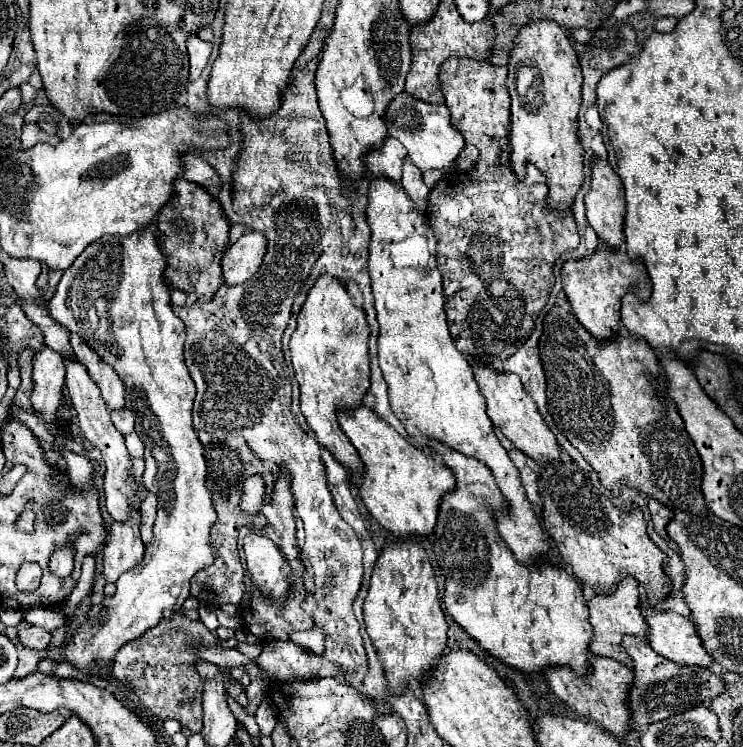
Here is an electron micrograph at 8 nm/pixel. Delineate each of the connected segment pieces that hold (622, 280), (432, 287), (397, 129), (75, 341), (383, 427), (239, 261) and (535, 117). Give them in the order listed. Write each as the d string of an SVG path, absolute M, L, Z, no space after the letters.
M599 244L595 252L587 254L585 258L567 260L561 268L561 280L573 314L595 338L611 338L619 332L621 296L629 286L637 286L639 296L643 298L651 294L643 260L631 260L625 248L609 248L605 244Z
M377 176L369 182L367 192L367 224L371 230L369 240L369 276L371 276L371 292L375 296L375 310L377 310L377 322L381 326L379 332L379 366L383 370L383 378L389 386L389 400L391 410L403 420L409 434L413 434L419 440L419 446L427 446L429 438L441 440L449 448L473 456L481 462L485 462L503 492L503 496L509 502L507 514L497 514L497 526L499 534L507 542L507 546L513 550L517 560L523 564L535 562L535 556L541 556L549 550L545 534L539 526L539 520L535 518L525 490L519 480L519 472L513 466L513 462L507 456L507 450L501 446L493 432L493 424L489 416L485 414L485 398L477 388L477 382L473 378L471 364L467 358L455 348L455 342L449 334L449 326L445 320L443 310L443 286L441 286L441 272L437 268L437 236L423 212L415 206L415 202L407 196L403 186L395 180L389 180L385 176Z
M401 92L389 102L385 112L385 124L387 124L387 134L397 138L407 148L413 164L419 170L429 170L429 168L437 168L441 172L455 170L453 162L457 154L463 150L465 140L459 132L455 132L455 128L451 128L445 104L429 104L423 100L415 100L407 92Z
M71 334L71 346L73 346L77 360L87 368L91 380L101 390L101 398L105 400L107 408L111 412L123 410L125 408L125 398L123 398L125 388L123 388L123 382L119 380L119 376L115 376L113 368L103 364L103 360L77 334Z
M363 404L359 408L339 410L337 414L341 430L347 434L351 444L357 448L359 458L365 466L359 496L371 516L387 530L397 536L407 534L431 534L437 522L439 500L445 492L455 488L453 470L443 462L435 462L431 452L423 452L391 428L379 414Z
M247 232L235 244L225 248L221 260L225 284L233 286L249 280L259 270L265 248L267 240L257 232Z
M531 20L513 38L515 48L509 52L509 74L507 88L511 94L511 166L515 174L523 178L525 162L533 162L545 176L549 184L549 202L559 210L571 208L573 198L583 182L581 146L577 140L577 112L581 108L581 66L579 58L571 46L569 32L553 20Z

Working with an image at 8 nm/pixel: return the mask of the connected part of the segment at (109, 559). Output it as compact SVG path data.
M137 482L135 502L129 504L129 518L125 522L113 520L109 526L109 536L103 546L103 576L107 583L115 583L127 568L137 564L139 556L143 556L145 546L139 536L139 506L143 494L145 486Z

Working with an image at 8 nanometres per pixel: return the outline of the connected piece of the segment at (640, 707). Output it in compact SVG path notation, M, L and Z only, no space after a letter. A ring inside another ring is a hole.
M623 636L623 644L633 658L633 684L629 688L627 706L631 714L633 726L649 726L659 720L665 720L667 716L685 712L687 708L695 708L703 704L707 698L715 698L723 692L725 682L721 676L717 676L711 668L699 668L699 666L679 666L673 660L667 660L665 656L659 656L645 638L639 636Z

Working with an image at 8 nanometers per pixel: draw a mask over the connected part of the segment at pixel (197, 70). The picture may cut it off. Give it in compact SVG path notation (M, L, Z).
M189 36L187 38L187 52L189 52L189 64L191 64L189 78L197 80L209 60L209 56L211 56L211 44L203 42L199 36Z

